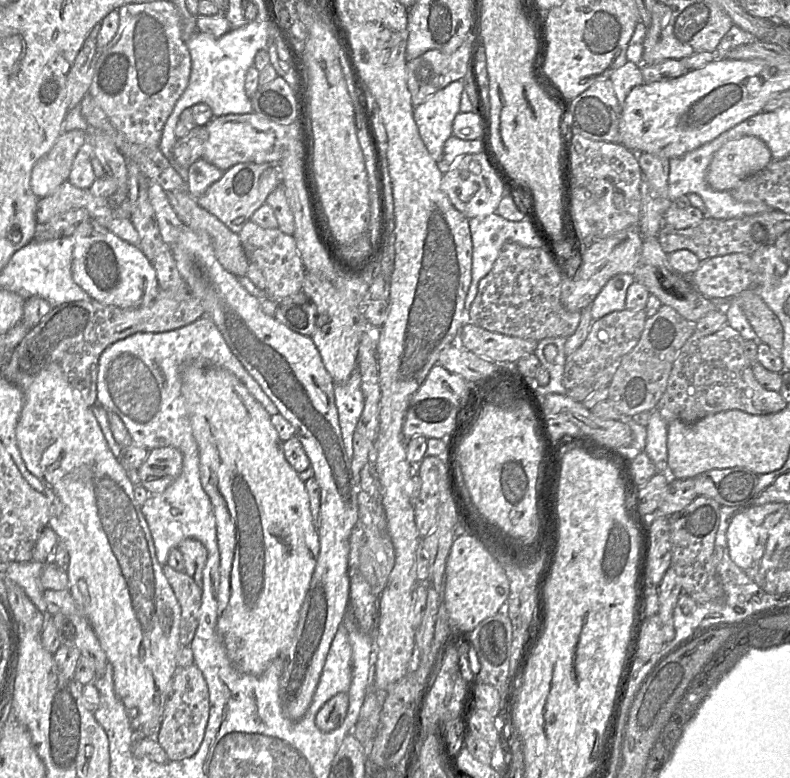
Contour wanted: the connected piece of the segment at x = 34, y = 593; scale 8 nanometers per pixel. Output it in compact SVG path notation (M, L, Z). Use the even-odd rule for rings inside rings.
M10 562L5 565L5 578L18 584L26 593L35 607L46 612L46 603L43 599L44 589L41 587L40 576L47 562Z

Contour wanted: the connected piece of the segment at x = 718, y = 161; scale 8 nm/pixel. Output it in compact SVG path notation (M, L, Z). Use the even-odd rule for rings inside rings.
M747 135L728 141L714 154L708 168L707 182L715 190L730 191L766 167L771 160L768 146L755 136Z

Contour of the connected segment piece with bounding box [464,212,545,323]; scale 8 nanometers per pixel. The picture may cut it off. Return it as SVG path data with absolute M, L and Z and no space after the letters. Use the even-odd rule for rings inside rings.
M495 212L485 217L474 217L469 219L469 226L473 244L472 281L465 299L464 305L465 323L468 322L469 309L477 294L480 280L491 271L499 256L502 246L507 241L515 242L527 248L545 249L543 242L537 235L530 220L526 215L525 218L521 221L509 221Z

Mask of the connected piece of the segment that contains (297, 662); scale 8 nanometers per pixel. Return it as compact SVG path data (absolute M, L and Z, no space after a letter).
M183 224L178 240L171 246L171 252L189 293L200 300L205 310L204 316L213 320L233 354L273 401L279 413L293 425L295 435L309 457L314 477L320 488L319 528L317 531L320 544L319 555L300 608L294 636L289 646L278 656L282 658L282 672L279 678L281 705L286 716L297 721L304 716L311 704L331 642L349 608L349 540L352 529L358 521L357 496L361 489L354 480L342 438L334 396L335 383L326 370L312 338L291 330L274 316L265 314L261 308L260 300L251 295L239 283L238 278L225 270L219 263L207 238L202 238L197 232Z

